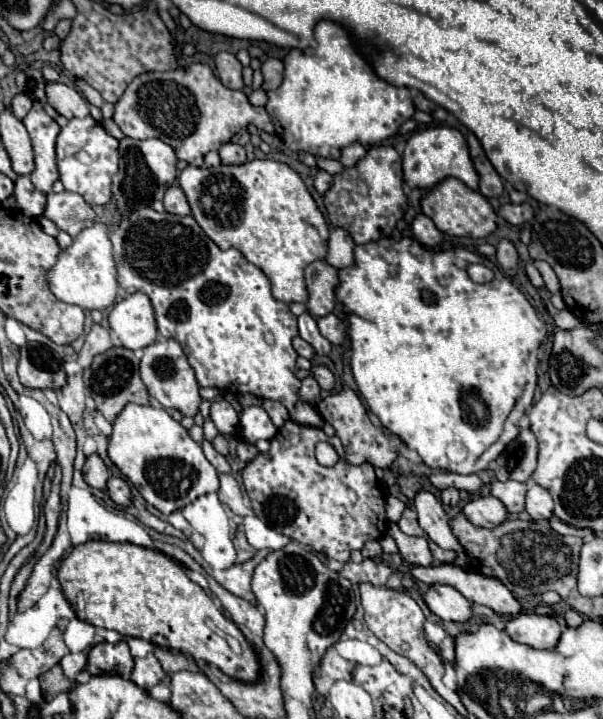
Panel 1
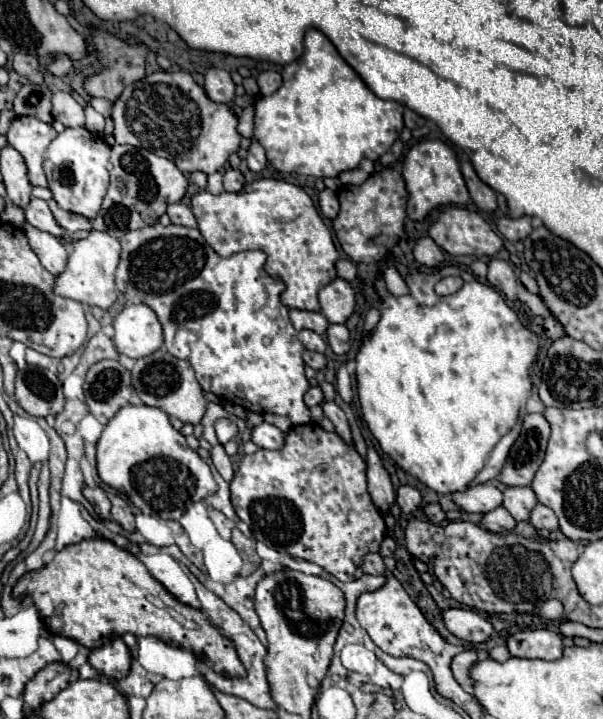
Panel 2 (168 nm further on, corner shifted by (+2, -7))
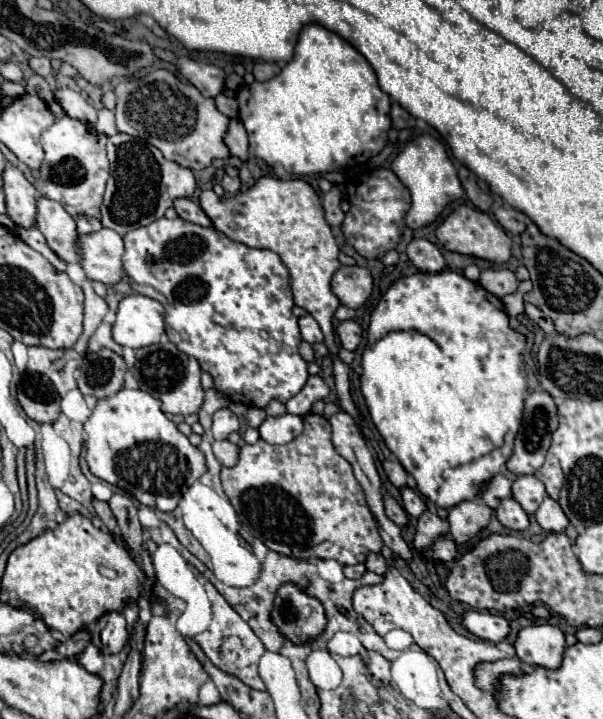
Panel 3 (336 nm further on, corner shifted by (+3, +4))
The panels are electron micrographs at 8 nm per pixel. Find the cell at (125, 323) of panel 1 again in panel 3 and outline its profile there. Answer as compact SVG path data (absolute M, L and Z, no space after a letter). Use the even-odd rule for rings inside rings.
M140 293L126 295L116 313L114 341L124 347L146 347L160 341L164 333L164 307Z

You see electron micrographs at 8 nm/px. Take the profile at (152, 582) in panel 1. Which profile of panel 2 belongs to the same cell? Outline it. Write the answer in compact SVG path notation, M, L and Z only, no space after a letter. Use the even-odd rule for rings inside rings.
M89 538L57 550L49 564L17 580L13 596L31 596L33 606L39 610L51 634L71 638L89 650L97 648L101 638L119 638L127 632L135 636L157 636L169 646L189 650L197 658L207 660L217 674L245 676L245 668L231 640L219 634L201 610L189 608L169 596L169 592L149 576L141 560L109 540ZM53 616L61 620L57 630L53 630ZM187 622L193 622L195 628L187 628Z

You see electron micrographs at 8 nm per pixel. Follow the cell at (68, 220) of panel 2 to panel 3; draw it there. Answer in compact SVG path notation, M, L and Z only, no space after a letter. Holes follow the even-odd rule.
M76 215L76 225L78 225L78 233L92 233L92 231L98 231L102 227L102 223L94 217L88 217L88 215Z

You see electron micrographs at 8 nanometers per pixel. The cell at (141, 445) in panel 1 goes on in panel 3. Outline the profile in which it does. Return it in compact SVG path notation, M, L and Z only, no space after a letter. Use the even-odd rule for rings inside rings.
M122 389L114 397L100 399L84 423L84 431L90 471L110 485L120 487L142 505L160 511L174 511L184 487L208 471L204 453L166 417L160 401L142 389Z

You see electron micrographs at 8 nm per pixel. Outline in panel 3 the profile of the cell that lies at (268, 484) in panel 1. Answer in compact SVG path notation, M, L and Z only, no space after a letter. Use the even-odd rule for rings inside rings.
M316 413L304 415L304 433L286 445L270 445L258 441L240 447L236 467L222 469L222 487L242 525L268 549L296 559L336 559L340 565L364 563L368 551L380 553L384 547L374 517L366 505L364 491L352 473L352 465L332 449L332 427L328 419Z

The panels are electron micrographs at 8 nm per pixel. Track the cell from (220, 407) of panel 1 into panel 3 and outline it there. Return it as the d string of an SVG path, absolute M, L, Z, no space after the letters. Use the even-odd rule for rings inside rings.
M218 409L212 417L212 433L214 433L214 439L226 439L232 431L238 431L240 427L240 421L238 417L230 411L230 409Z

